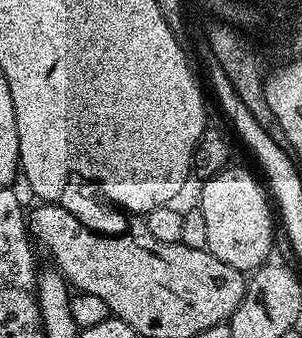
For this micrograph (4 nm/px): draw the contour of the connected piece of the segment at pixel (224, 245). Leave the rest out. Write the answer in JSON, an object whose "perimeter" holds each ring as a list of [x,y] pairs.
{"perimeter":[[[228,166],[211,179],[202,181],[203,189],[199,192],[197,206],[205,214],[205,222],[209,226],[207,251],[225,262],[225,266],[250,274],[272,259],[271,243],[275,240],[277,224],[273,219],[273,204],[264,185],[255,181],[253,173],[235,167]]]}

